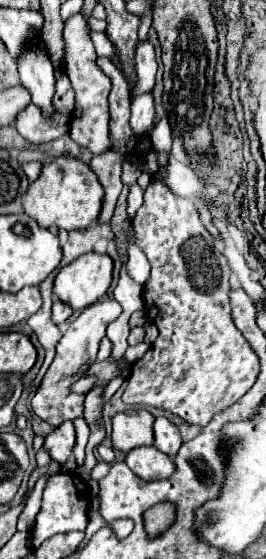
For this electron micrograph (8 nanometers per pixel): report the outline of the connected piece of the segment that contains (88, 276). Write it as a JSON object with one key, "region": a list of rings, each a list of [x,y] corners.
{"region":[[[86,253],[62,267],[54,279],[54,295],[74,311],[96,303],[112,283],[112,259]]]}

